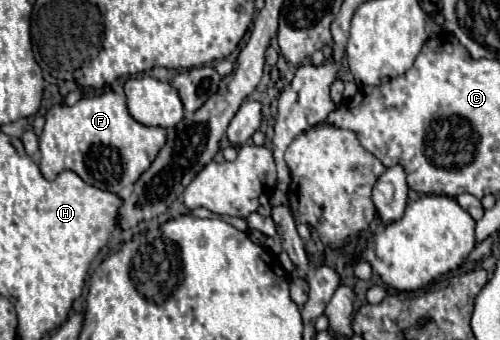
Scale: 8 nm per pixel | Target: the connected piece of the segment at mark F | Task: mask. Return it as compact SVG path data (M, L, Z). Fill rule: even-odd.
M116 92L82 98L74 106L56 104L44 114L44 118L46 124L40 136L40 170L44 178L54 180L60 172L72 170L86 184L112 194L120 194L124 188L130 188L154 162L166 142L166 130L136 122L128 114L126 98Z

